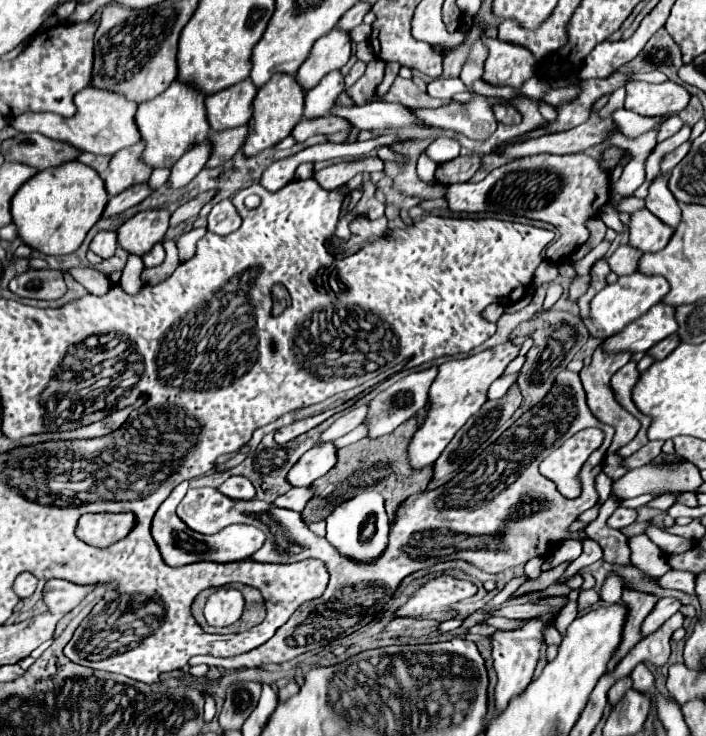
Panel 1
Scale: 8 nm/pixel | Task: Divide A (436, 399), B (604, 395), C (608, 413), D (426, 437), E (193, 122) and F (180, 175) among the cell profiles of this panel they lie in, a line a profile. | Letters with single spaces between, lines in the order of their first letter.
A D
B C
E
F

